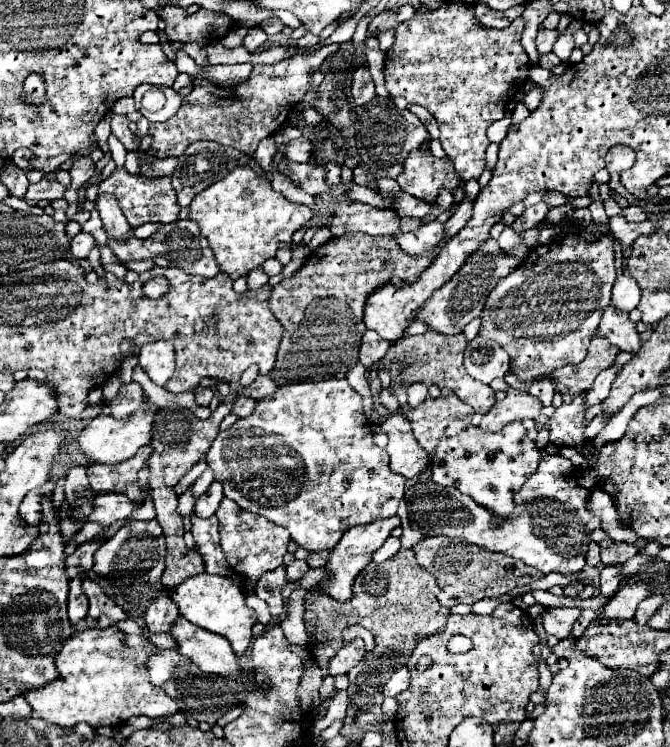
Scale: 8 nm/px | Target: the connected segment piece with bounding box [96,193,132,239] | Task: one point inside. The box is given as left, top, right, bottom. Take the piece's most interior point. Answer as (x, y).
(115, 223)

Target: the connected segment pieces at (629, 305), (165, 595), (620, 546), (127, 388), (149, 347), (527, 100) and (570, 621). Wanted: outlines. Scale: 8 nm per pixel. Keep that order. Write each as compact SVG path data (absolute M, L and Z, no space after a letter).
M622 273L618 275L616 283L614 283L614 289L612 289L612 301L616 307L620 307L622 311L632 311L638 307L638 301L640 301L640 287L638 283L630 277L630 273Z
M170 589L158 593L158 599L148 607L144 619L150 633L168 633L174 621L180 617L176 605L170 601Z
M612 543L608 547L602 547L600 557L602 557L602 563L604 565L608 565L608 563L622 565L630 557L634 557L636 553L638 553L638 549L634 545L630 545L630 543Z
M128 383L120 387L116 399L110 403L110 415L116 419L126 419L136 407L142 405L146 405L146 401L142 399L142 387L138 383Z
M157 340L142 346L138 359L146 375L160 387L164 387L174 373L174 345L170 341Z
M534 87L532 91L526 91L524 97L522 97L524 107L526 107L528 111L536 111L536 107L538 107L540 101L542 101L542 95L544 95L544 91L542 91L540 87Z
M562 607L562 609L548 609L542 619L544 619L546 633L550 633L558 639L566 639L578 617L580 617L580 609Z

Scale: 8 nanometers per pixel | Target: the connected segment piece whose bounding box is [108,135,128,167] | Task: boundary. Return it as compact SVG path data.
M110 135L110 139L108 139L108 145L110 145L110 155L112 155L112 159L114 159L114 163L116 163L116 167L122 167L124 165L124 159L126 159L126 149L124 149L124 145L114 137L114 135Z

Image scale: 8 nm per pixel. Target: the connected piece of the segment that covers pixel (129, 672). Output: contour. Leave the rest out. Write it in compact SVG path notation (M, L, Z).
M118 627L74 633L56 655L60 679L46 687L26 691L24 699L40 719L60 727L72 727L80 721L94 729L118 727L134 715L146 715L152 719L172 715L178 711L176 701L160 687L152 685L146 675L146 661L154 651L156 645L148 637L126 635Z

